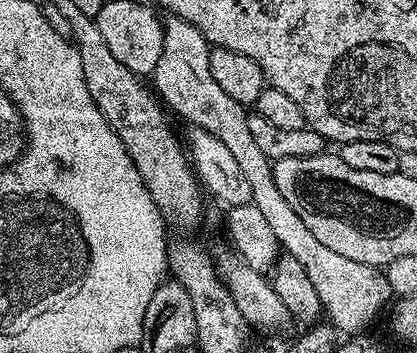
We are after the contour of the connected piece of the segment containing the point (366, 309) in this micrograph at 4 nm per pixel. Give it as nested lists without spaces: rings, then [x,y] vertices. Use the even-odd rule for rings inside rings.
[[[175,17],[164,23],[162,57],[158,57],[158,65],[153,69],[150,79],[156,82],[155,94],[169,112],[177,111],[182,118],[189,119],[191,126],[212,133],[230,149],[231,155],[250,181],[252,202],[258,209],[262,209],[262,217],[266,217],[277,244],[302,264],[302,269],[306,269],[306,277],[310,277],[314,289],[318,289],[320,305],[326,312],[327,322],[337,332],[344,334],[345,331],[348,337],[355,336],[352,335],[355,331],[366,330],[379,317],[384,302],[386,307],[394,295],[385,272],[379,267],[362,265],[362,261],[350,261],[350,257],[334,253],[334,249],[322,245],[322,241],[318,241],[318,237],[306,229],[302,217],[290,209],[286,197],[282,197],[282,193],[278,193],[278,185],[274,185],[272,163],[266,153],[258,149],[258,144],[250,134],[249,112],[245,104],[234,101],[234,97],[229,97],[218,86],[218,81],[214,81],[210,73],[210,45],[194,25]]]

